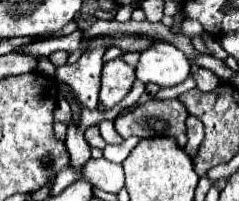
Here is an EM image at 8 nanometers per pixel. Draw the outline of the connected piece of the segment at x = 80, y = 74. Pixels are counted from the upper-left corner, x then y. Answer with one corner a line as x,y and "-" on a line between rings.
110,37
98,39
92,43
76,63
66,63
56,69
56,77
66,81
78,103
84,109
98,109
98,91
100,91
100,71
102,55
110,47

